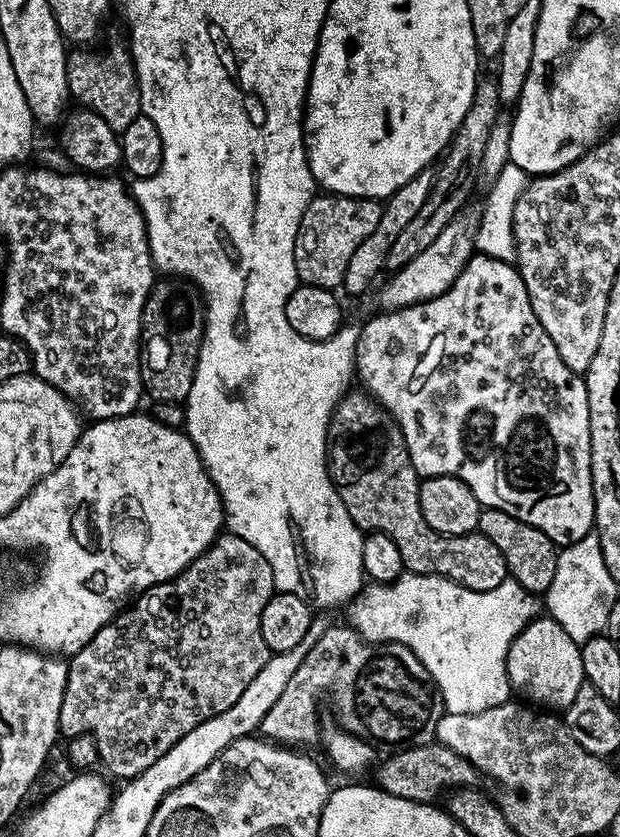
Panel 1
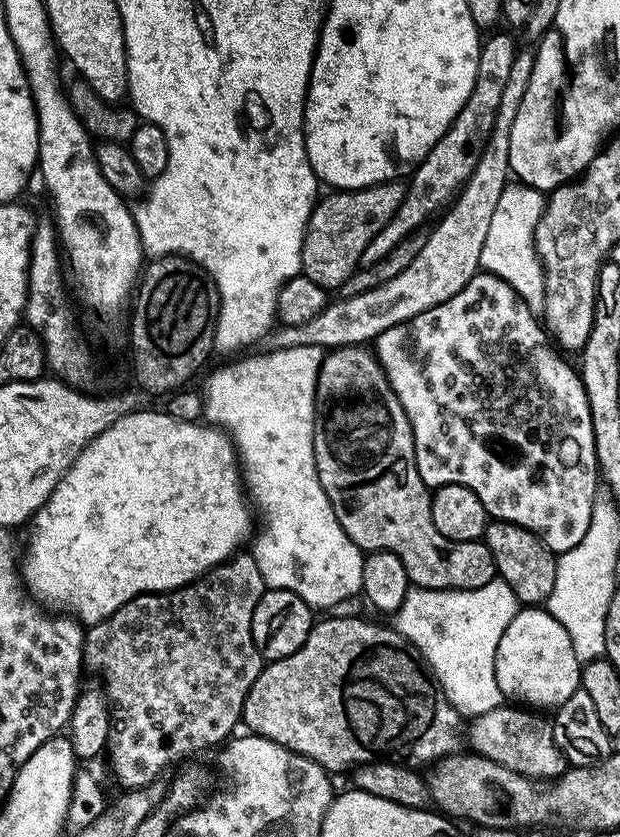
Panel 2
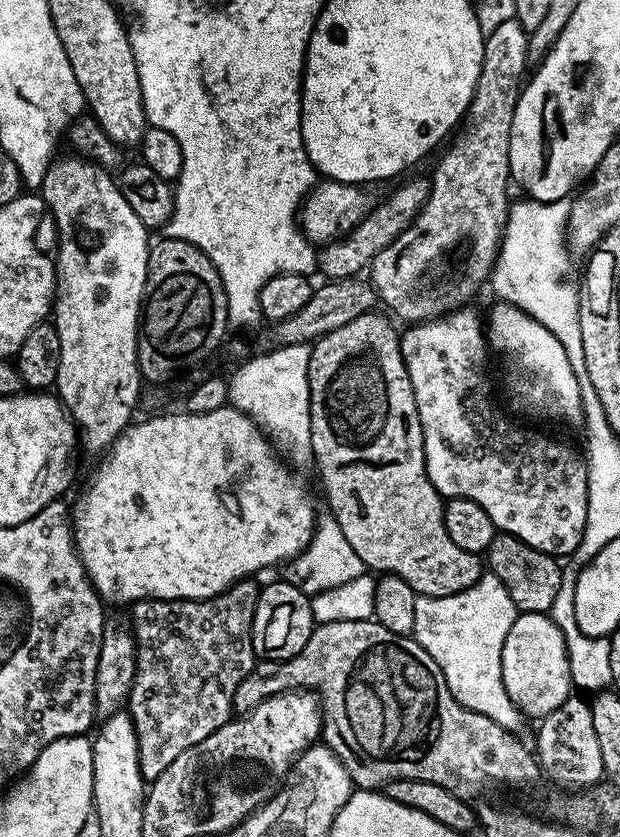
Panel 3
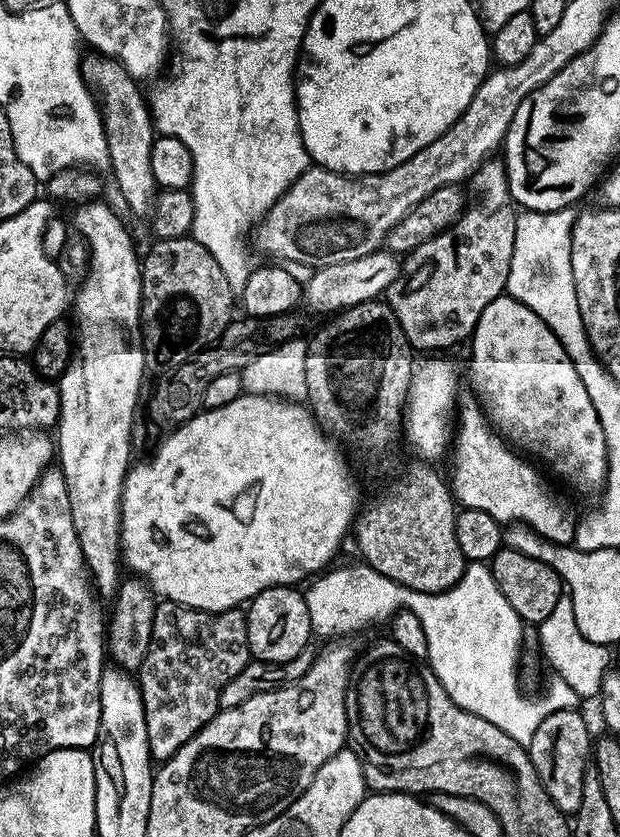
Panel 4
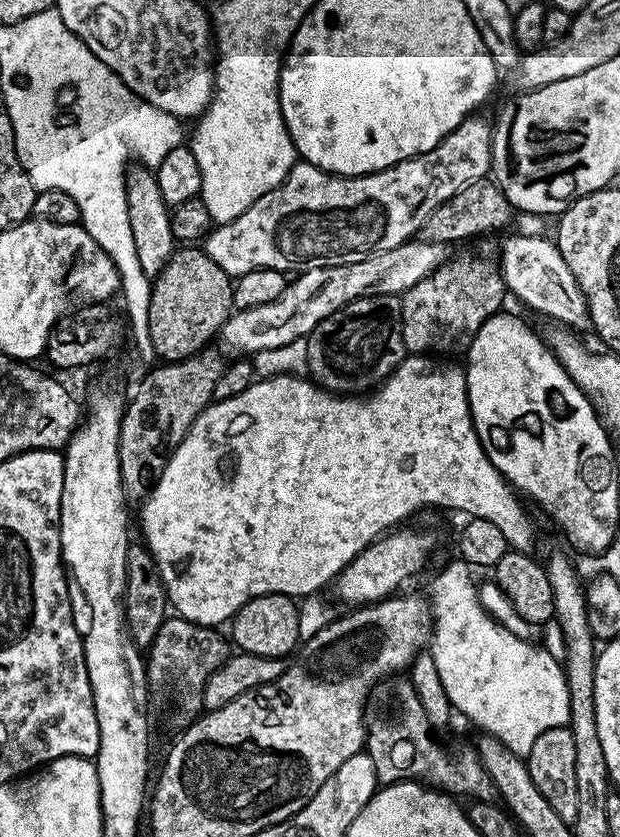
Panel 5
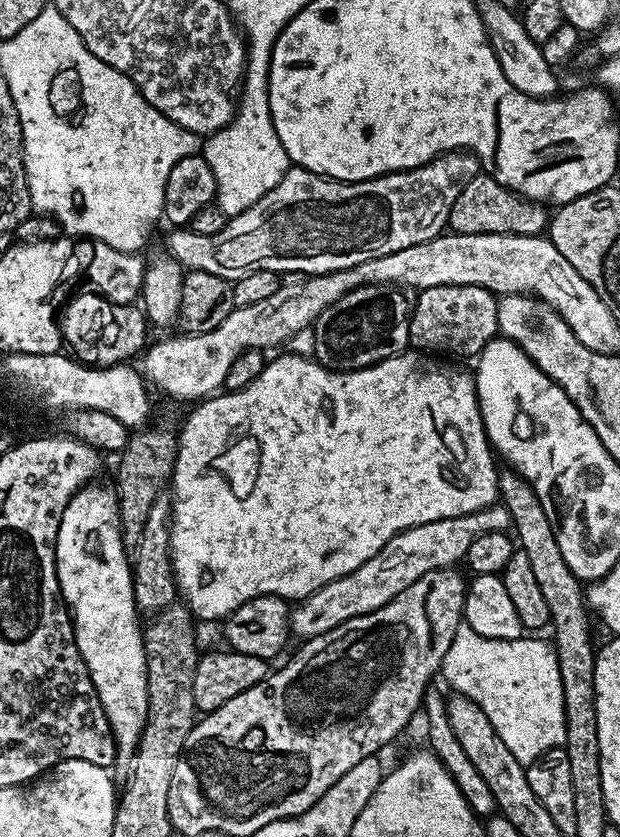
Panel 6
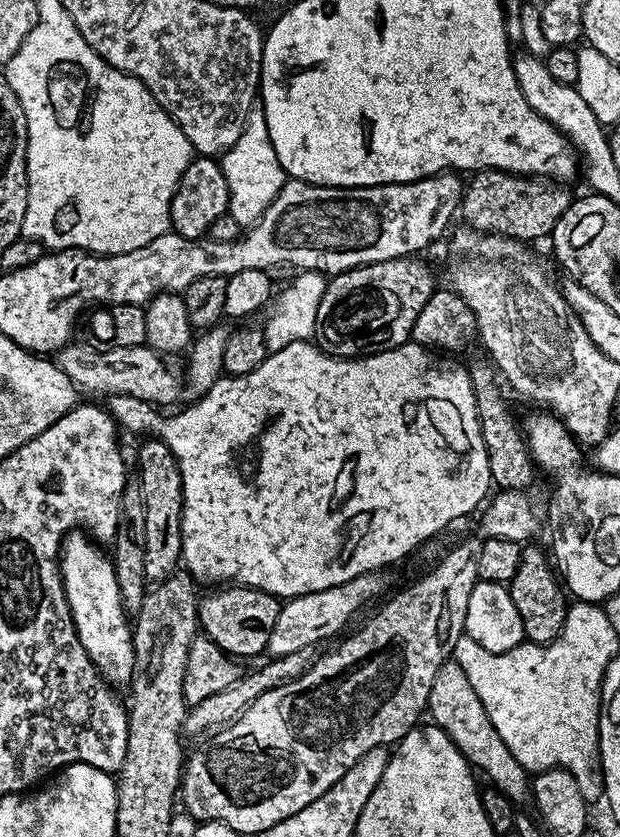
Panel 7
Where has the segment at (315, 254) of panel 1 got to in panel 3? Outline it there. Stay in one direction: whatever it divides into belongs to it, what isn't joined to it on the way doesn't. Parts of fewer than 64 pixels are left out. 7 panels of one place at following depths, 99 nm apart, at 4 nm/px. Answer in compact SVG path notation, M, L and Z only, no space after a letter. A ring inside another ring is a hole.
M408 180L405 184L400 184L384 201L377 203L372 211L368 213L360 225L354 231L336 240L333 244L323 245L318 252L318 272L328 280L346 280L356 278L360 272L371 265L373 258L378 254L378 250L386 250L402 230L406 230L412 224L412 220L422 210L422 206L428 197L428 180Z

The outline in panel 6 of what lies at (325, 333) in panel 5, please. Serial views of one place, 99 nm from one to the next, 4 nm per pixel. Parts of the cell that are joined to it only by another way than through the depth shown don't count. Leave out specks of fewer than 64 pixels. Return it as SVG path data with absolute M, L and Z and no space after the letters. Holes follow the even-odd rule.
M364 284L342 294L314 321L316 363L333 372L351 372L354 368L370 368L393 355L408 339L413 301L407 295L403 287L394 284Z

